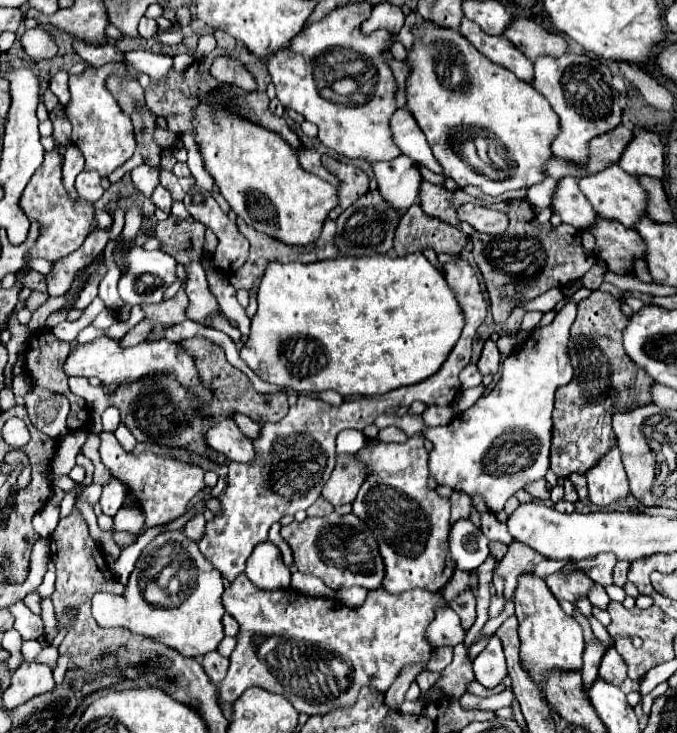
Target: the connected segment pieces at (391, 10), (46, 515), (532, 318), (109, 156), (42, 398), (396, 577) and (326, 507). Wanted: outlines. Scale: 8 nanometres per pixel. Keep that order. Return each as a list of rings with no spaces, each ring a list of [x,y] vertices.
[[[382,2],[376,4],[372,16],[366,20],[366,24],[362,24],[362,32],[374,32],[380,28],[386,28],[392,34],[398,34],[400,28],[404,26],[404,14],[400,6],[394,6],[390,2]]]
[[[46,504],[36,516],[34,516],[34,530],[40,534],[40,538],[48,538],[54,528],[60,522],[60,508]]]
[[[539,311],[526,312],[521,323],[520,329],[526,331],[533,330],[538,325],[542,317],[543,313]]]
[[[112,62],[100,68],[86,66],[82,74],[70,76],[70,102],[66,104],[64,112],[72,124],[72,144],[78,146],[86,158],[86,168],[98,170],[100,176],[108,176],[118,166],[134,156],[136,140],[130,118],[120,110],[114,96],[106,90],[104,82],[110,74],[126,74],[126,66]]]
[[[34,386],[30,388],[24,400],[26,400],[24,406],[26,406],[28,418],[38,430],[58,440],[62,440],[68,434],[66,416],[70,412],[70,402],[66,396]]]
[[[414,436],[404,444],[384,444],[378,438],[368,440],[356,456],[368,464],[370,476],[352,502],[352,512],[366,522],[378,542],[384,560],[382,588],[390,594],[412,588],[442,590],[456,570],[448,550],[450,500],[428,488],[428,452],[424,450],[424,438]]]
[[[318,498],[318,500],[306,510],[306,514],[308,514],[308,516],[328,516],[332,510],[334,510],[334,506],[330,506],[328,500]]]

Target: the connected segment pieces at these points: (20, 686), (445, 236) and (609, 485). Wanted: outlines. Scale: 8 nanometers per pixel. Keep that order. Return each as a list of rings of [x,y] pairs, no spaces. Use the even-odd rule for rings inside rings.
[[[22,662],[22,666],[12,674],[12,684],[2,694],[2,706],[6,710],[24,704],[32,696],[48,692],[54,686],[52,668],[37,662]]]
[[[412,204],[396,228],[394,252],[398,256],[404,256],[428,246],[434,252],[460,254],[466,238],[468,236],[458,228],[446,226],[440,220],[426,216],[418,204]]]
[[[612,448],[588,474],[588,498],[598,508],[606,508],[620,498],[630,494],[628,478],[624,472],[624,464],[620,460],[620,450]]]

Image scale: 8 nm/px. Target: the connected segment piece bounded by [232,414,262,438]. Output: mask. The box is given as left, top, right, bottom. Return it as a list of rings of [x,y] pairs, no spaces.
[[[234,414],[232,416],[234,418],[234,422],[238,424],[238,428],[248,436],[248,438],[256,438],[258,434],[260,434],[260,428],[262,426],[258,426],[254,420],[250,420],[248,416],[242,416],[242,414]]]

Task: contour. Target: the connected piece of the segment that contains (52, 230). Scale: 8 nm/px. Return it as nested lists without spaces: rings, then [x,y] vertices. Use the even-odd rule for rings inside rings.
[[[58,148],[44,154],[42,166],[32,174],[28,186],[22,192],[20,208],[28,216],[28,220],[40,224],[40,236],[36,244],[26,252],[28,258],[46,258],[46,260],[60,260],[62,256],[72,254],[88,236],[90,224],[94,220],[94,206],[88,200],[72,200],[68,190],[62,184],[62,156]]]

